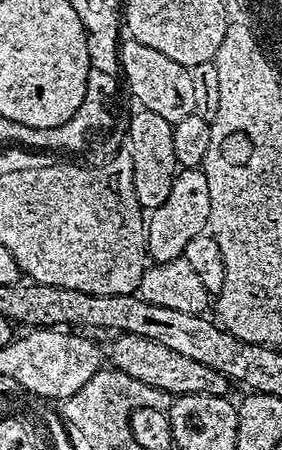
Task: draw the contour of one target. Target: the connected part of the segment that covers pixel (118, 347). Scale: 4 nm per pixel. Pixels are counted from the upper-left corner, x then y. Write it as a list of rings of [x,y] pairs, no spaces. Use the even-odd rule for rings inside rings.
[[[117,334],[116,339],[106,347],[106,359],[117,372],[125,374],[141,383],[143,388],[153,392],[165,391],[168,397],[181,395],[223,395],[229,394],[229,379],[222,373],[210,369],[210,365],[202,365],[202,361],[190,361],[190,357],[182,357],[182,353],[174,353],[174,349],[166,349],[166,345],[158,345],[137,335]]]

